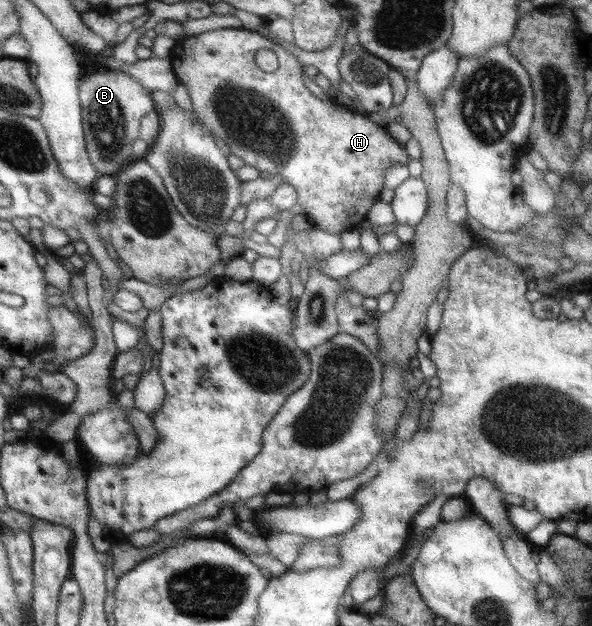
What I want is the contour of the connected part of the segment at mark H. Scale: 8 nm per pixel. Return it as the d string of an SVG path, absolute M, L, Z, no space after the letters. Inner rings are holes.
M236 27L217 28L196 35L190 35L189 37L184 37L176 41L171 49L170 57L172 58L171 67L176 76L176 81L188 91L188 98L190 99L190 103L192 103L192 109L201 121L202 127L206 130L208 129L212 136L220 138L224 144L226 144L226 147L230 149L230 154L244 161L244 164L248 164L248 166L252 166L252 168L256 168L259 171L265 170L271 175L282 176L285 180L284 183L288 183L295 188L297 192L296 204L302 208L302 216L304 216L312 226L318 226L318 228L324 230L324 232L332 232L332 234L334 234L357 229L359 224L366 220L366 214L368 210L370 210L370 206L379 199L379 192L383 189L382 177L384 170L390 168L392 164L402 164L402 166L406 166L408 160L410 160L404 146L400 146L398 142L388 135L385 126L378 126L378 124L368 120L367 114L353 113L348 102L345 100L332 99L332 102L328 105L310 94L304 87L302 78L300 78L304 72L303 66L298 62L298 59L283 46L276 44L274 40L270 38L259 35L258 32ZM261 48L272 50L276 55L279 66L274 72L262 72L262 70L257 67L254 60L255 52Z

